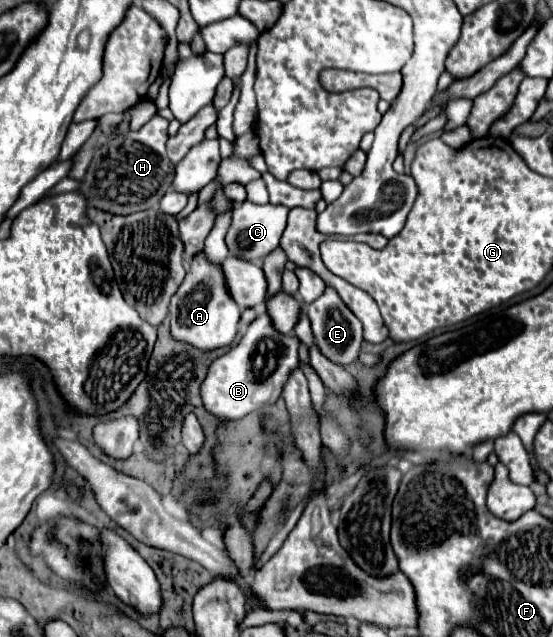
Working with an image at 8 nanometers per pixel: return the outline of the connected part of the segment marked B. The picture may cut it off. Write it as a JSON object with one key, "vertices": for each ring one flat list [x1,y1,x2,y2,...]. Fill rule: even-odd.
{"vertices":[[261,312,249,324,241,342,209,366,207,376,201,384,205,410,217,418,239,420,251,412,261,410,267,404,275,404,281,396,281,388,289,372,299,366,297,348,299,340,295,336,281,336,279,332,275,332,269,316]]}

